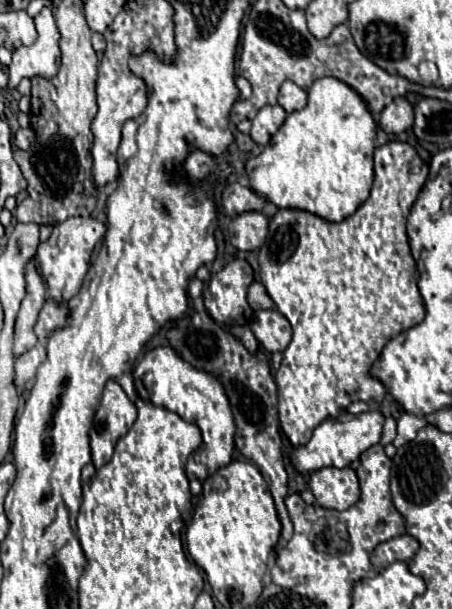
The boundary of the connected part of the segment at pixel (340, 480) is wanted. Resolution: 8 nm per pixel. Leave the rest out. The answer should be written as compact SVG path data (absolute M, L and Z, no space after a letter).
M325 467L311 473L309 489L315 495L317 505L335 511L349 509L359 497L359 481L351 467Z

